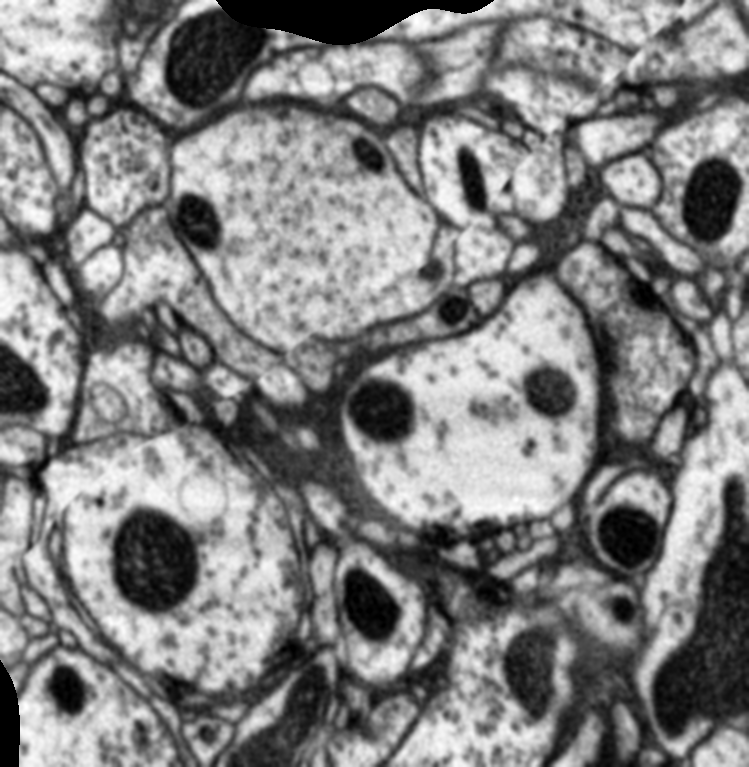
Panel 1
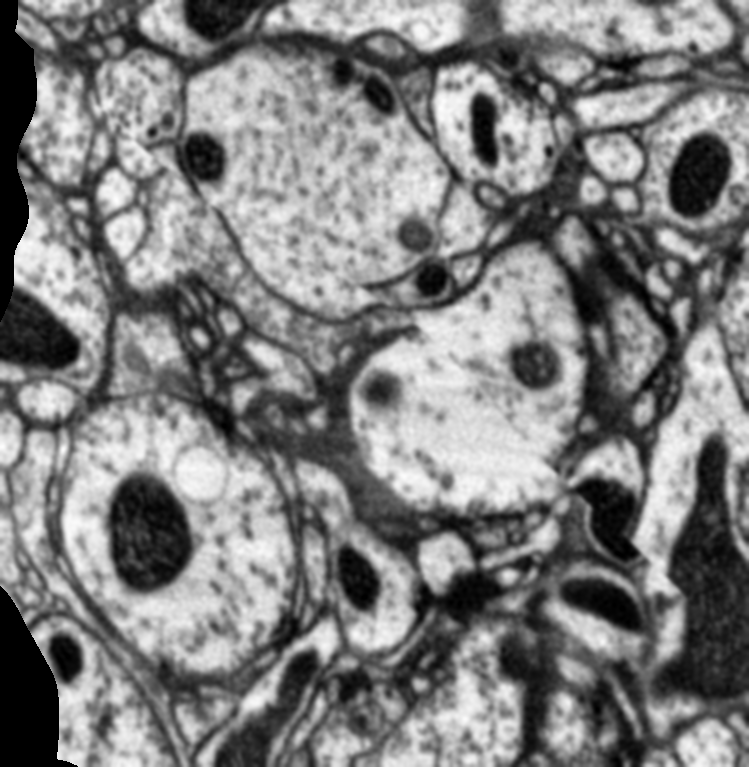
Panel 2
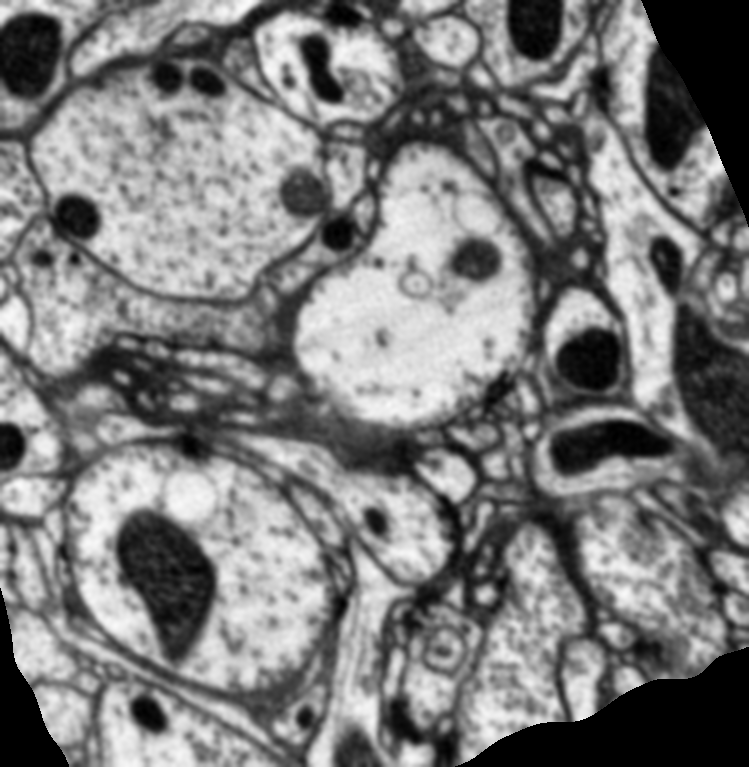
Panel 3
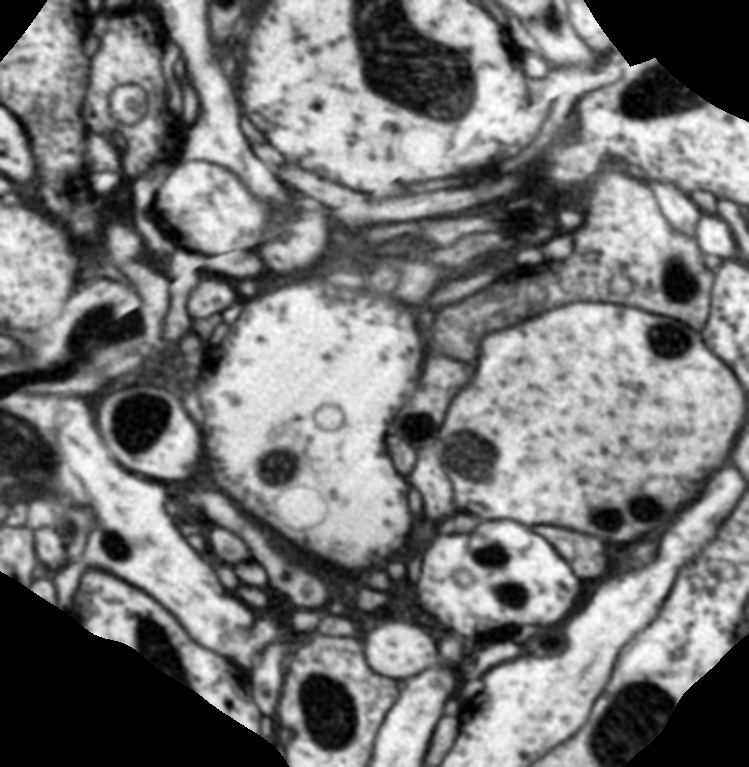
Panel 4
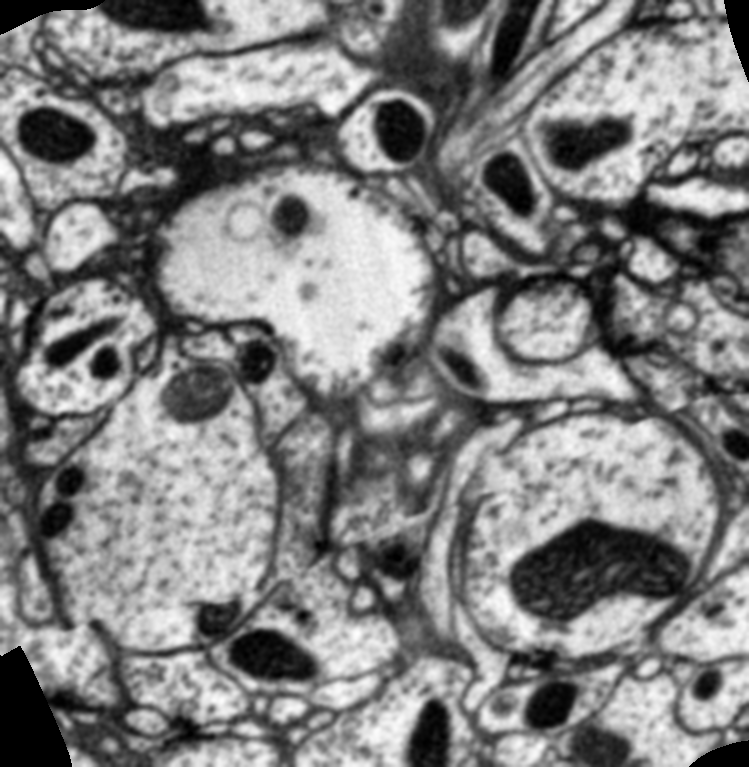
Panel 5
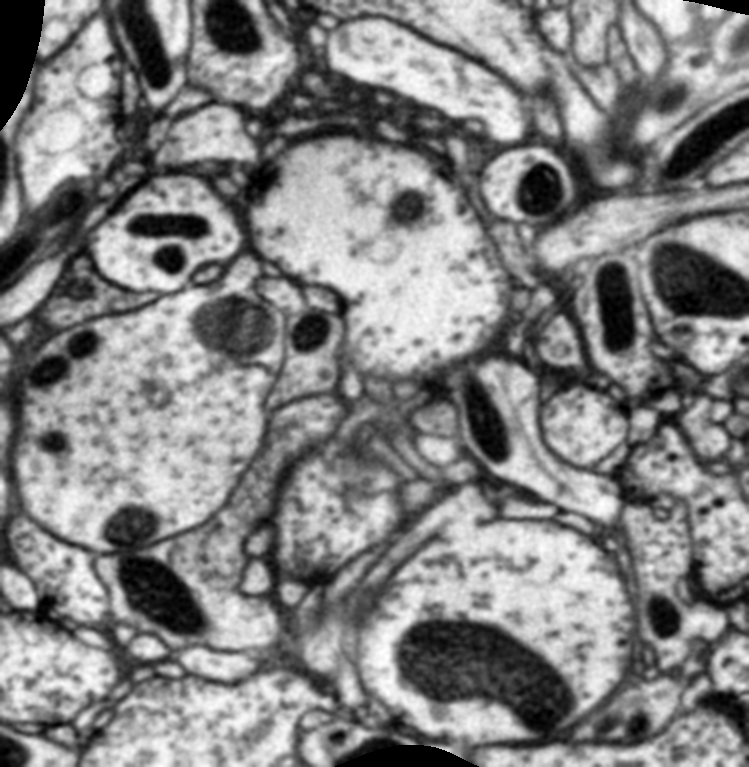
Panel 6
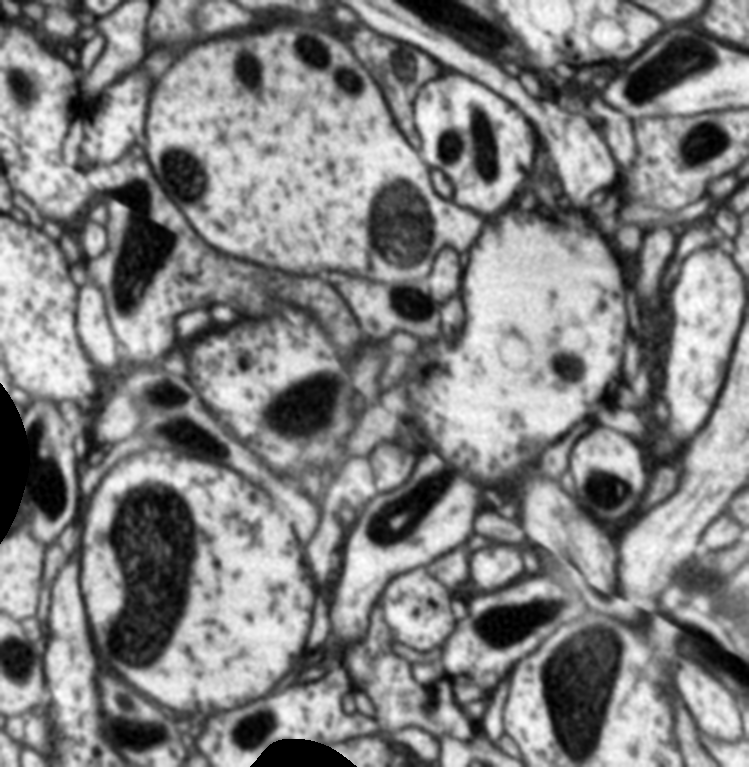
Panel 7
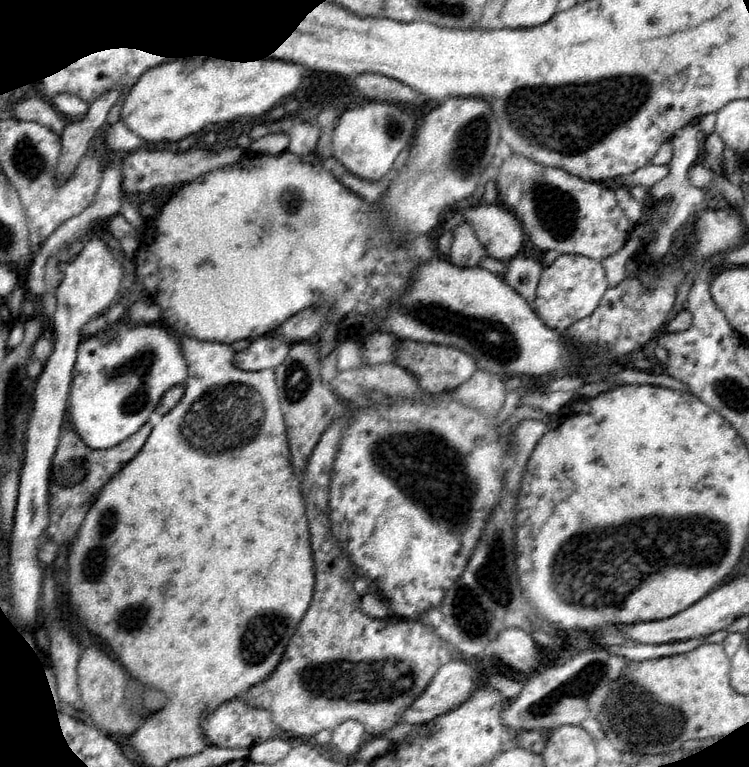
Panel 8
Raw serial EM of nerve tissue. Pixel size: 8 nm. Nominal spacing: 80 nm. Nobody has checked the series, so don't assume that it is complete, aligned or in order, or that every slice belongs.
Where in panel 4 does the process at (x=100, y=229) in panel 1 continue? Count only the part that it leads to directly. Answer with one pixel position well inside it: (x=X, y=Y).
(x=712, y=235)

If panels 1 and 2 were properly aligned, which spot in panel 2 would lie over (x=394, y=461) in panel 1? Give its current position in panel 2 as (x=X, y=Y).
(x=391, y=444)

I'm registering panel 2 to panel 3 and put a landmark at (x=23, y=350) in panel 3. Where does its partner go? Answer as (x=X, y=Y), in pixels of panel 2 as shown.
(x=116, y=271)

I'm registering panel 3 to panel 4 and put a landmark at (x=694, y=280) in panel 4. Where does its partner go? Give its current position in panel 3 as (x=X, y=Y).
(x=28, y=262)

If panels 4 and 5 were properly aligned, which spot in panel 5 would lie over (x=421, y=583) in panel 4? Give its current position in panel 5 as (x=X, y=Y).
(x=117, y=285)

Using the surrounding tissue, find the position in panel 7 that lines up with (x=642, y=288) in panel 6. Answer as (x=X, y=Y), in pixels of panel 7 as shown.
(x=561, y=634)

